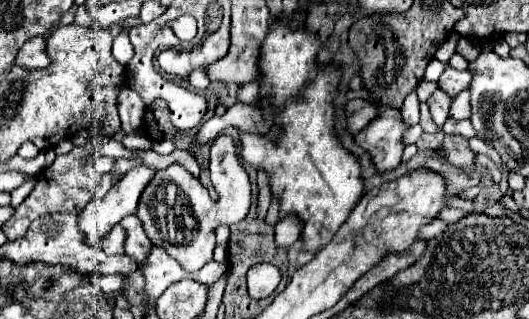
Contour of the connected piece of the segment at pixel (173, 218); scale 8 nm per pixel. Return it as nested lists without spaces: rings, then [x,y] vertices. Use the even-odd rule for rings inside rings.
[[[170,165],[164,171],[156,171],[156,175],[152,177],[152,181],[148,183],[148,187],[142,191],[140,201],[138,201],[138,209],[136,209],[136,217],[142,221],[144,233],[148,235],[148,239],[152,241],[152,245],[162,247],[170,257],[174,257],[186,271],[190,271],[192,267],[202,269],[208,261],[212,261],[212,253],[216,247],[216,235],[214,229],[218,225],[230,225],[230,223],[238,223],[248,215],[252,203],[252,193],[250,193],[250,179],[248,173],[246,177],[238,177],[238,191],[224,195],[218,201],[212,201],[210,195],[206,193],[206,187],[200,185],[200,181],[196,177],[190,177],[190,173],[180,167],[180,165]]]

